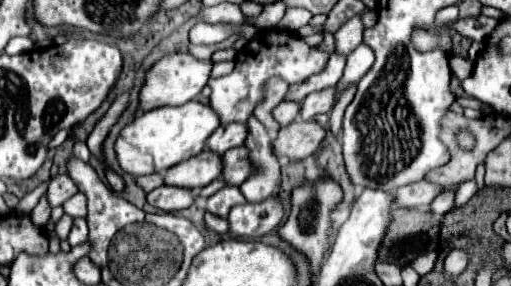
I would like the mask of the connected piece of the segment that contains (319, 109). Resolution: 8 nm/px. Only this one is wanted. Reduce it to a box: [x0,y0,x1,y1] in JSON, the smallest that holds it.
[299,88,335,120]

